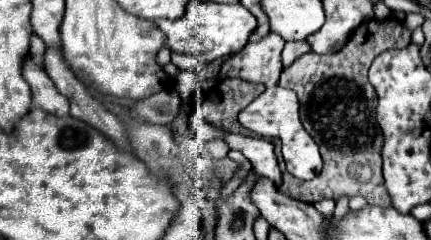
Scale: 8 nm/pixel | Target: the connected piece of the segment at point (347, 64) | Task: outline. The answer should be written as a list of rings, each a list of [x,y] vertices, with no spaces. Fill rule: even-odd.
[[[371,19],[359,25],[353,35],[349,37],[347,45],[333,55],[317,55],[317,53],[307,53],[307,57],[299,57],[293,61],[287,69],[281,73],[281,85],[287,89],[293,89],[299,95],[301,101],[301,119],[309,131],[309,135],[317,141],[321,147],[321,157],[323,157],[323,171],[315,181],[299,181],[297,177],[291,177],[287,171],[283,171],[283,185],[281,191],[287,197],[295,197],[305,203],[315,203],[321,199],[333,199],[337,201],[339,197],[355,197],[361,195],[367,199],[369,205],[379,205],[379,207],[391,207],[391,197],[387,193],[387,187],[383,185],[383,171],[381,171],[381,149],[383,149],[383,131],[379,129],[379,123],[375,121],[375,89],[367,79],[367,69],[371,61],[389,45],[407,45],[411,39],[411,31],[403,25],[403,21],[397,19]],[[301,59],[307,59],[307,67],[301,65]]]

